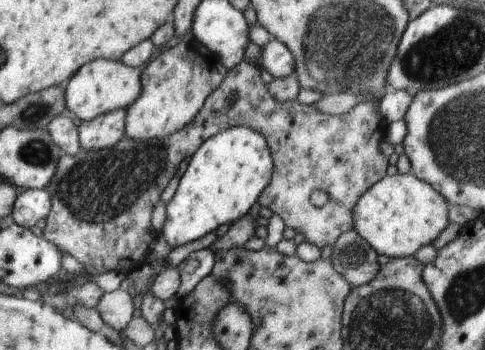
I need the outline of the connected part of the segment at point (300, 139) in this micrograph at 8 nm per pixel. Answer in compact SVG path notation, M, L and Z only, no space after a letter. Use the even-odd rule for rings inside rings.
M243 61L242 63L238 63L234 68L227 71L227 75L220 83L220 86L215 88L208 95L208 98L204 101L202 108L192 119L192 122L189 122L184 128L181 128L179 131L173 132L164 138L145 141L134 140L124 136L124 138L120 139L114 146L112 146L112 148L98 150L81 149L81 151L77 152L74 156L70 156L68 153L62 153L57 162L57 168L53 177L49 180L48 184L46 184L46 189L50 193L51 198L51 211L45 218L47 220L47 226L43 230L43 237L48 240L48 242L54 243L59 250L68 252L68 254L74 256L74 258L82 264L83 270L90 275L112 272L112 270L130 274L131 271L149 263L151 246L159 235L152 228L151 214L153 213L153 208L159 203L160 195L164 192L164 188L168 186L168 182L172 180L174 173L178 170L180 164L182 164L182 160L184 160L184 158L190 158L207 138L214 136L217 132L233 127L234 125L248 125L250 128L256 129L265 136L275 164L271 174L272 180L259 196L259 204L264 208L269 208L274 214L280 216L285 222L285 226L291 226L297 233L302 234L306 242L316 244L320 249L324 248L324 246L333 246L336 240L338 240L345 232L348 232L348 230L353 228L353 209L355 208L358 199L373 184L376 184L386 176L387 168L389 166L388 158L384 157L382 152L380 152L380 143L382 140L384 141L385 122L381 113L376 112L375 106L377 102L374 102L374 100L362 101L352 108L350 112L338 116L322 113L313 104L302 104L297 98L291 101L286 101L282 104L269 93L268 85L264 84L260 78L261 71L262 69L253 62ZM313 190L325 190L326 194L328 194L328 203L322 206L322 208L317 208L310 203L309 196L312 194Z

